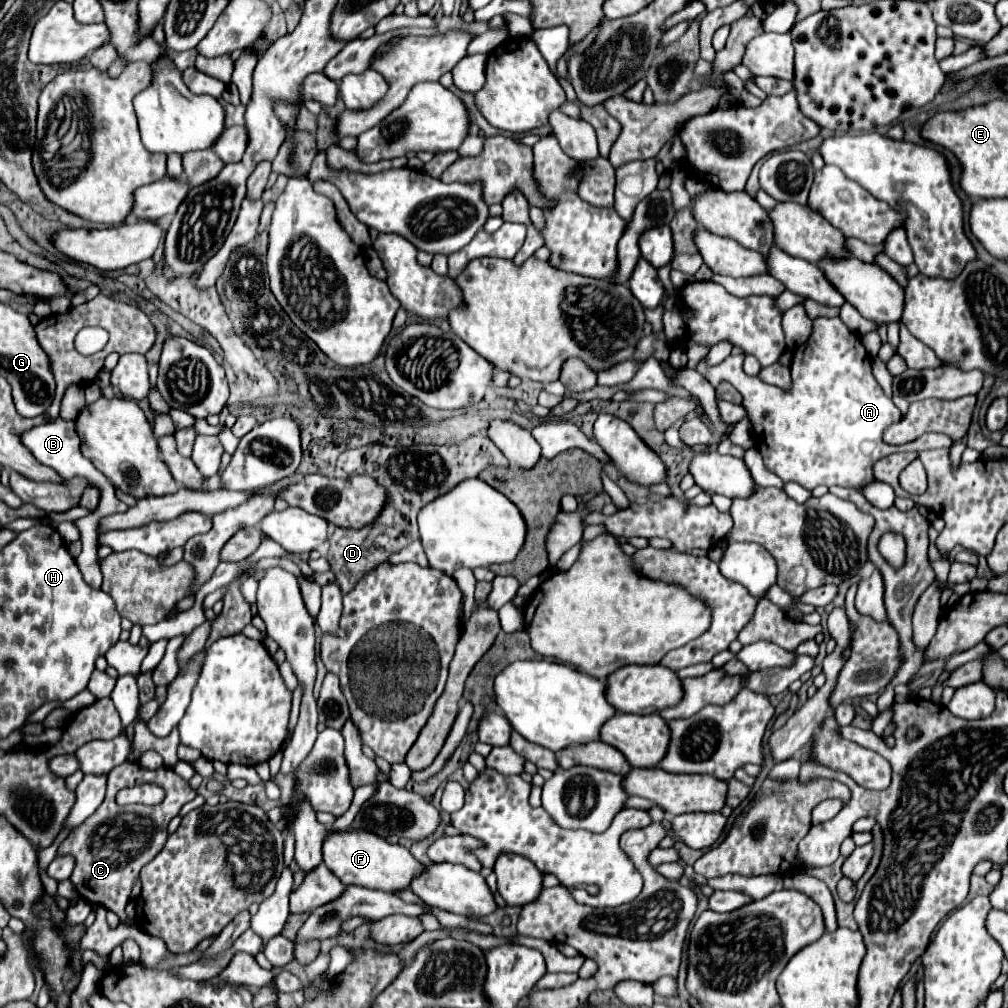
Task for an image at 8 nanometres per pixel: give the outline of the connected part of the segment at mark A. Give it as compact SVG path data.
M821 316L813 320L811 338L793 354L793 386L789 392L765 384L755 376L747 376L743 372L743 354L739 352L733 352L725 362L711 368L701 360L697 372L713 386L717 386L719 380L727 380L737 388L743 396L741 406L747 410L753 428L759 428L755 434L757 450L761 452L765 466L783 482L797 482L807 490L813 490L819 484L861 488L875 480L871 468L875 460L887 454L953 446L953 438L945 434L923 434L901 446L883 444L883 430L895 424L901 412L873 378L871 360L861 338L851 332L839 316Z

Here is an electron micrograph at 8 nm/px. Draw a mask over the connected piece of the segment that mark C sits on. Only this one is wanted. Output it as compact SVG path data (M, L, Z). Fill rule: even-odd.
M123 762L115 766L109 772L107 794L103 804L83 824L79 824L57 848L57 856L69 854L75 858L75 868L69 880L73 882L77 894L91 904L99 904L115 912L119 916L119 924L135 926L133 920L127 920L125 908L131 898L131 890L135 882L139 880L139 872L147 862L151 862L163 850L169 838L167 824L171 822L171 818L175 818L181 806L185 802L191 802L195 796L197 796L197 790L193 790L187 780L177 776L172 768L147 770L137 762ZM145 782L153 782L165 788L167 796L161 804L157 806L141 806L141 804L117 806L115 804L115 794L123 786L135 786Z

